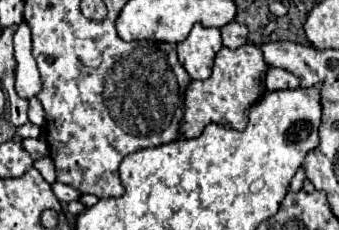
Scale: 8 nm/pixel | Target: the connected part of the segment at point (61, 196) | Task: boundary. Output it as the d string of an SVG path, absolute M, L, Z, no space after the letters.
M54 182L54 184L52 184L52 192L54 192L56 198L58 198L60 202L64 202L64 204L68 204L68 202L72 202L72 200L80 200L80 196L82 196L82 194L78 194L78 190L74 190L72 186L66 186L66 184L62 184L62 182Z

